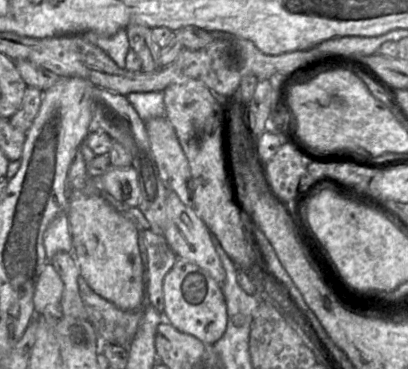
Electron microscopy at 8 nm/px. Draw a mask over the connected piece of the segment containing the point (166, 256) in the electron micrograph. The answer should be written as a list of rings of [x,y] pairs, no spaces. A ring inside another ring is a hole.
[[[151,230],[144,232],[144,243],[148,256],[149,301],[151,306],[159,313],[164,313],[163,282],[178,257],[170,248],[164,236],[157,235]]]

